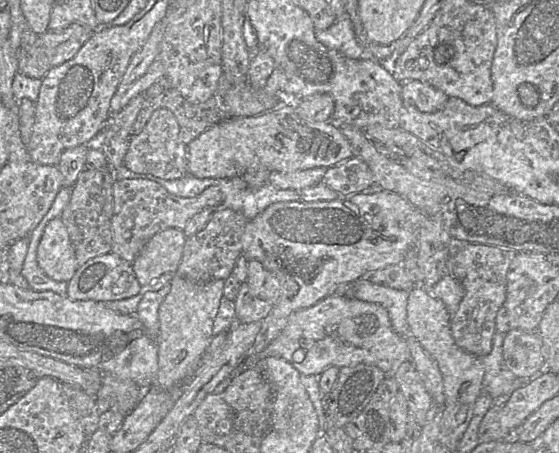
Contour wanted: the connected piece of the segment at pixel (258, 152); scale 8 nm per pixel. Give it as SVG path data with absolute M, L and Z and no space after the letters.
M280 104L256 116L235 117L210 126L186 145L188 174L197 178L241 177L250 168L295 172L316 167L330 168L353 156L352 148L340 129L330 121L309 121L300 117L294 106Z

